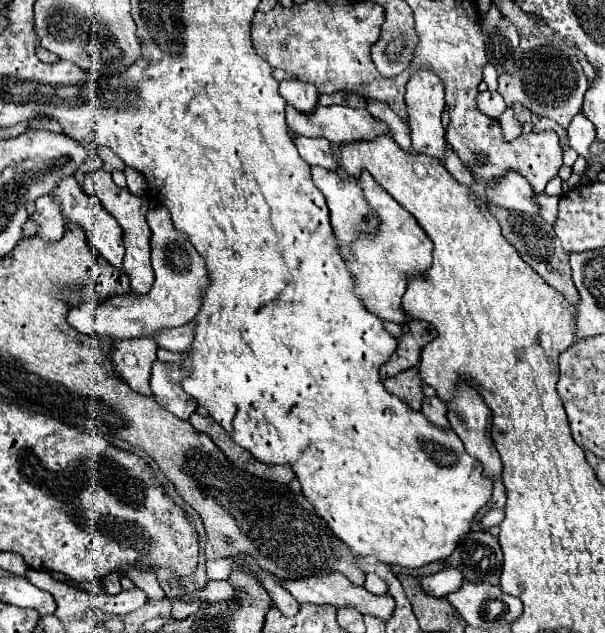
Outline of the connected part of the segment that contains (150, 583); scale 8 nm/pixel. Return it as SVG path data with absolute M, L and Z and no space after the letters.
M131 570L131 574L127 574L127 576L135 582L135 586L139 586L141 590L145 590L145 592L147 592L147 596L149 596L151 600L163 600L163 598L165 598L165 596L163 596L163 592L161 592L161 584L159 584L159 580L157 580L155 572Z

